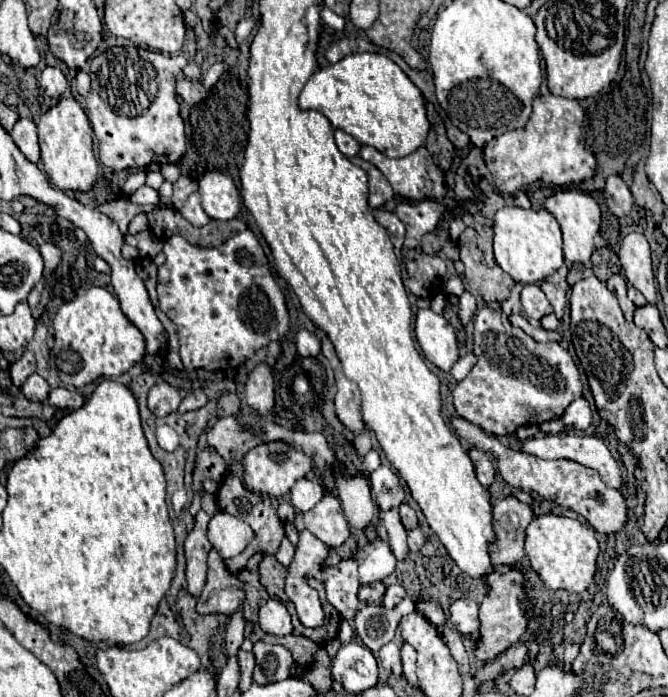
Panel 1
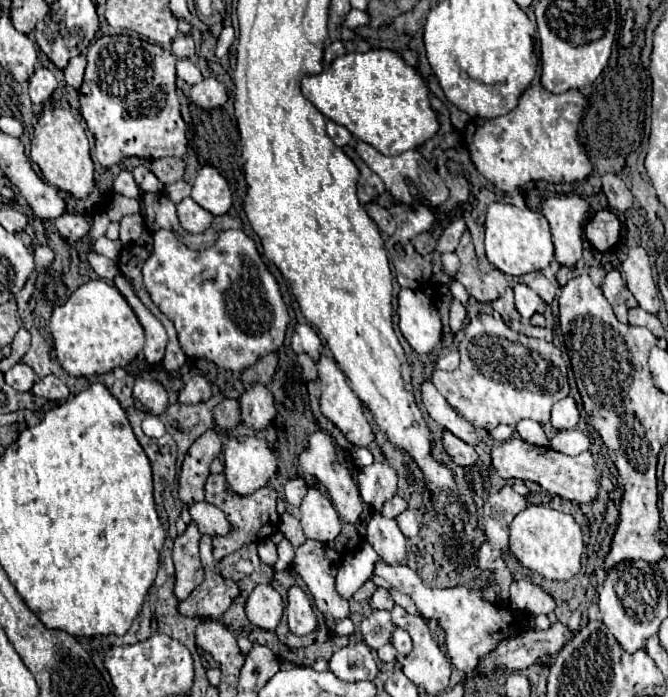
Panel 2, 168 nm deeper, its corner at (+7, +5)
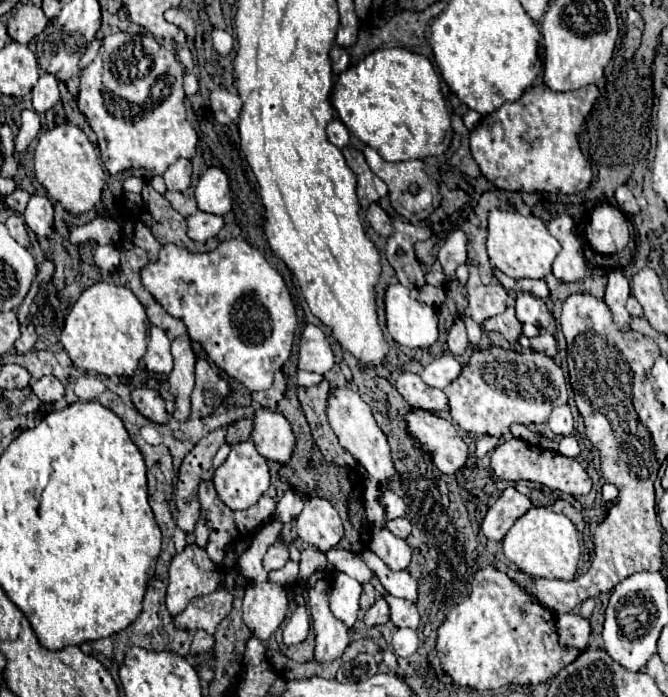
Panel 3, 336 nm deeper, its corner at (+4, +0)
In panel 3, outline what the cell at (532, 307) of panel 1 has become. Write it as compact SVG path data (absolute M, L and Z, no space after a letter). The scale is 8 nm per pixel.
M518 293L516 297L516 317L520 323L532 323L538 329L544 329L550 325L552 315L546 307L546 303L532 293Z

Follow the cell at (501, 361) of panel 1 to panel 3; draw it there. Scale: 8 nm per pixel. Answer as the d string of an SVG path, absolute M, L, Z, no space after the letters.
M502 347L474 351L460 377L454 379L444 393L448 397L450 419L456 425L476 435L494 437L508 433L510 423L546 423L552 407L564 405L568 397L566 377L548 355L536 351L516 353Z

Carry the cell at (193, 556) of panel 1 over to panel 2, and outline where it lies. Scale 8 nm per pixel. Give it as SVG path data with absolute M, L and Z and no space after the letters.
M189 524L187 530L175 538L173 562L175 562L175 596L185 600L195 586L203 580L203 566L199 562L201 532L197 524Z

